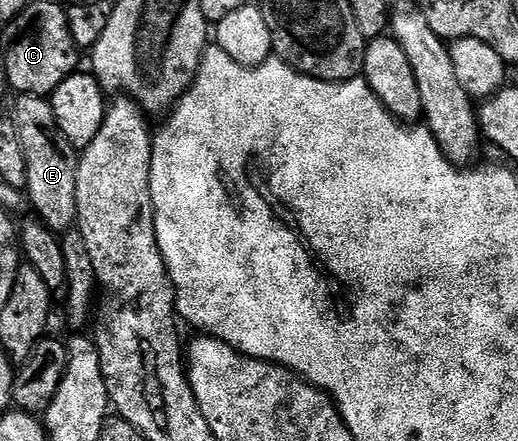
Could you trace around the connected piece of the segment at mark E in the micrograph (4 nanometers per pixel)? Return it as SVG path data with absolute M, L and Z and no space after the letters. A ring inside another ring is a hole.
M17 95L16 129L22 142L22 150L26 154L26 170L28 186L26 200L31 211L53 233L64 234L68 227L76 224L76 191L78 190L78 159L77 149L62 134L58 122L54 118L51 103L42 96Z

